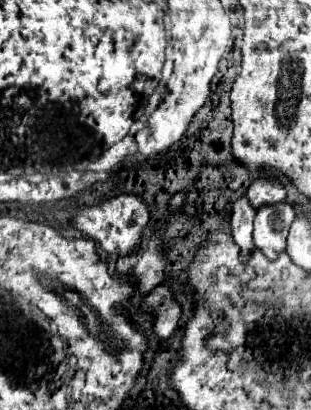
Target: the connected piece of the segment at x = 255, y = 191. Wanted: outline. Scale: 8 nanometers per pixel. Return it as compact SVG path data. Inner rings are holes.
M259 178L247 190L249 204L259 210L261 206L271 206L285 200L285 190L277 178Z

